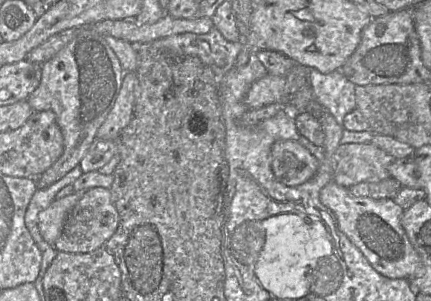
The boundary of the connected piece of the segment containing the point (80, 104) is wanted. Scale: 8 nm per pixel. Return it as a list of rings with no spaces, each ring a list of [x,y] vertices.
[[[81,28],[79,34],[51,60],[42,64],[42,77],[39,86],[26,101],[34,112],[53,111],[62,131],[64,150],[62,155],[35,182],[38,189],[45,189],[63,178],[79,165],[89,147],[96,139],[96,133],[103,124],[120,92],[125,70],[109,46],[105,37],[90,28]]]

